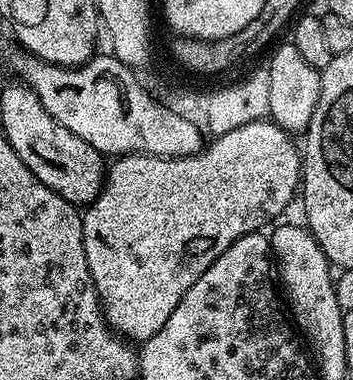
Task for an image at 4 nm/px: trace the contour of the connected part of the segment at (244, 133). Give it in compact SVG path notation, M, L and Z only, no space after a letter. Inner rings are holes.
M269 120L261 122L249 122L240 128L234 128L232 132L224 132L213 139L214 143L207 145L190 158L157 158L154 154L123 154L115 157L109 163L106 177L102 184L102 191L96 196L96 200L81 211L82 235L84 236L84 256L88 260L88 272L94 281L94 287L98 293L98 303L102 305L102 315L106 323L115 334L126 340L133 340L141 344L147 338L156 336L164 324L168 324L168 316L176 312L176 304L208 272L213 262L223 254L229 246L242 234L256 234L265 231L286 209L290 201L295 201L300 190L300 179L302 176L302 156L299 147L294 147L295 139L281 130L278 125Z

